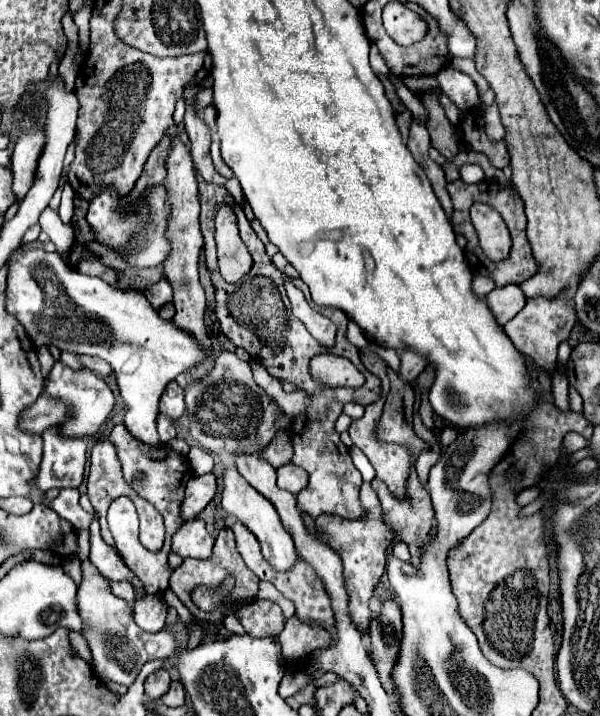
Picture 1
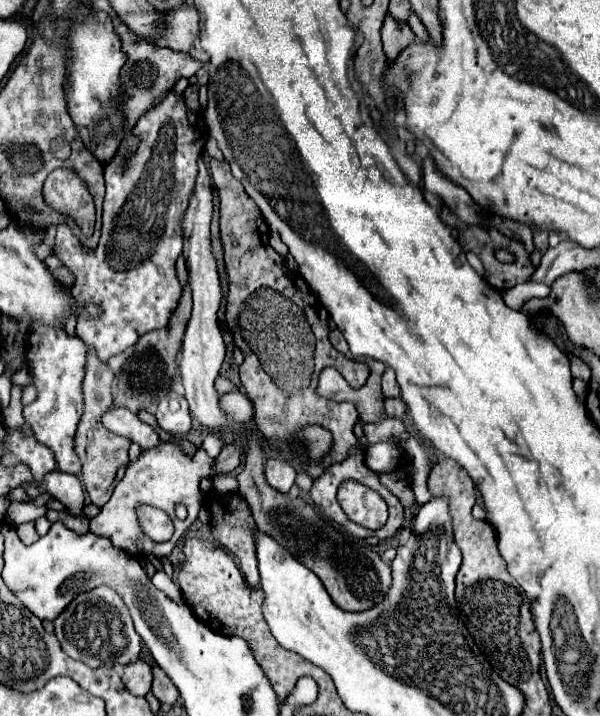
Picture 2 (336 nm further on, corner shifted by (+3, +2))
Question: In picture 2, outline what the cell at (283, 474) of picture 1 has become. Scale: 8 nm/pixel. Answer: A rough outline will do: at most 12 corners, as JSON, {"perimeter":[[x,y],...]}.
{"perimeter":[[268,459],[266,479],[288,493],[296,469],[282,459]]}

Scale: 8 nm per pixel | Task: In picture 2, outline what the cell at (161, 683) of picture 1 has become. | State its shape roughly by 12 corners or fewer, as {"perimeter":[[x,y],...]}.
{"perimeter":[[138,659],[124,667],[122,681],[132,695],[152,687],[152,667]]}

